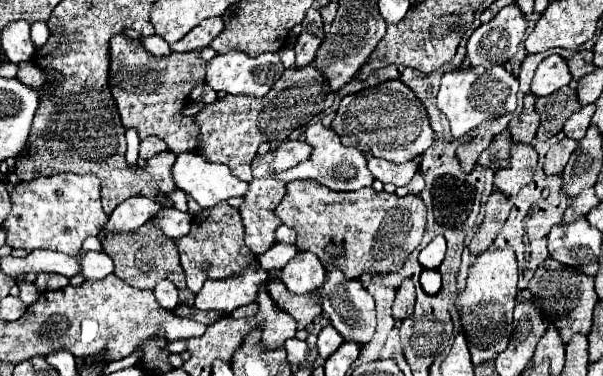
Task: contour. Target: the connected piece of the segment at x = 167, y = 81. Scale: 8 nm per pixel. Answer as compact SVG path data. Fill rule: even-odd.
M114 35L110 39L108 85L118 105L122 125L134 127L140 139L148 135L158 135L166 141L168 149L174 155L196 151L198 125L194 125L192 117L182 117L180 109L184 107L192 87L204 83L204 67L206 63L200 59L198 51L172 53L170 57L158 59L150 55L146 49L142 49L142 43L138 39Z

